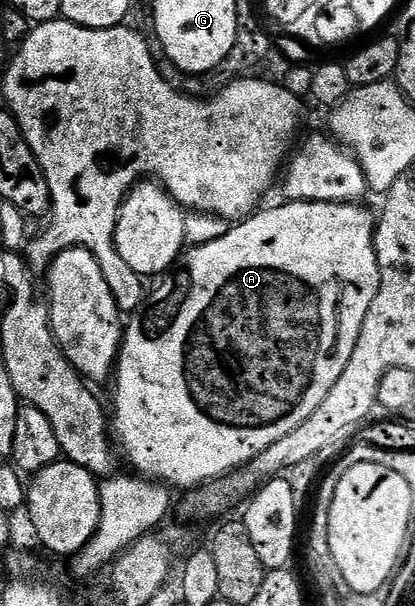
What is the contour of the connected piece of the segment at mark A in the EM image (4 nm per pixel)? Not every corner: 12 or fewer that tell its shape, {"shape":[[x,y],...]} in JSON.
{"shape":[[286,201],[129,314],[112,437],[189,491],[296,431],[382,271]]}

